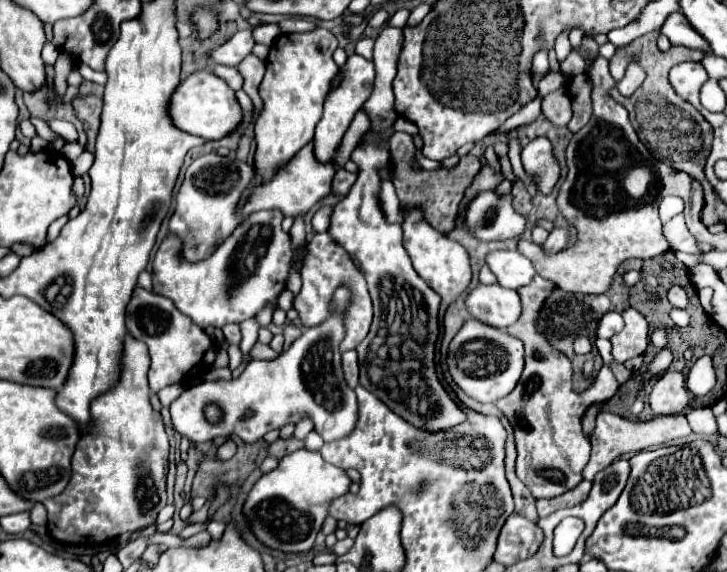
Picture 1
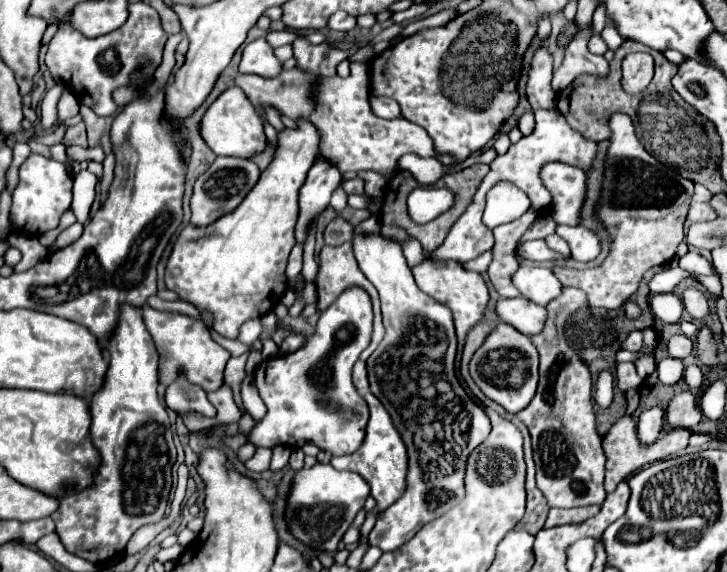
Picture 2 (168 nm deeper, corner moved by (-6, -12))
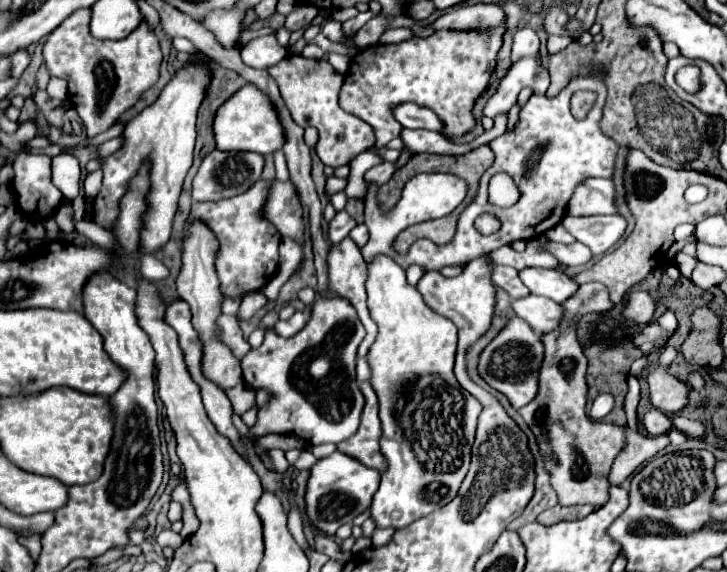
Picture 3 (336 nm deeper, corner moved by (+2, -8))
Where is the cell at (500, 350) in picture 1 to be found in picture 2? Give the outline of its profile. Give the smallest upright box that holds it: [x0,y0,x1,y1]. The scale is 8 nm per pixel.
[470,324,538,414]

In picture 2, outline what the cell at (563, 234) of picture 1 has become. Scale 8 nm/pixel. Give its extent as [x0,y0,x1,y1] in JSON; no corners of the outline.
[556,226,600,262]

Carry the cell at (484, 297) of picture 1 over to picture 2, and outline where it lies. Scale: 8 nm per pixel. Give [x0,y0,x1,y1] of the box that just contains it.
[496,296,546,336]

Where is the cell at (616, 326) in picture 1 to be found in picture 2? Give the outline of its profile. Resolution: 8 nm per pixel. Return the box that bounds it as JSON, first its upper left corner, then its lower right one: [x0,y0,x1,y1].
[622,330,642,352]

